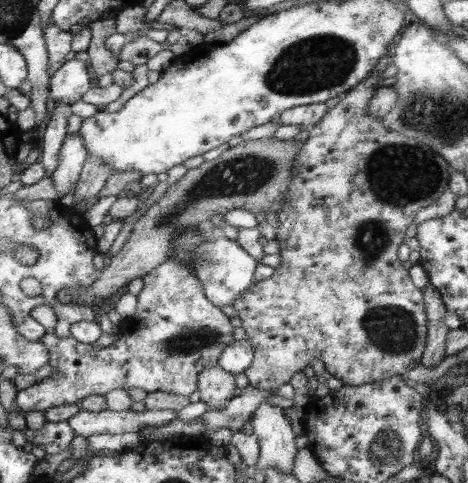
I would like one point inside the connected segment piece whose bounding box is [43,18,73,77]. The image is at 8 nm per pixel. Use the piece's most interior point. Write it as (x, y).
(58, 41)

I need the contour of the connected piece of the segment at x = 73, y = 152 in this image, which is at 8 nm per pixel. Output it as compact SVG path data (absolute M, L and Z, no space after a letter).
M80 132L66 136L60 150L59 166L51 172L50 177L54 182L54 189L58 197L62 197L62 199L57 199L59 202L68 201L67 194L78 183L87 154Z

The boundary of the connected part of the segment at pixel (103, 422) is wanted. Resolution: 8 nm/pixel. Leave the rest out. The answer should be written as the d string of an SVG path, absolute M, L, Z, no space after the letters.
M130 409L122 412L103 410L100 412L78 411L68 424L78 436L88 438L97 434L138 433L145 426L162 426L176 419L175 410L148 410L134 412Z

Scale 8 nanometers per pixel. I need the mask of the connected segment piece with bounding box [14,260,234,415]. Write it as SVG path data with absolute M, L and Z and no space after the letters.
M169 260L164 262L160 267L157 267L154 271L151 271L143 278L143 289L137 295L137 307L134 316L132 318L125 318L122 328L120 329L119 337L112 341L112 344L107 347L103 347L100 350L93 348L91 344L81 343L79 340L69 336L68 338L62 338L55 334L47 334L42 341L49 348L49 355L52 357L49 359L49 364L52 366L52 373L50 376L38 380L28 388L19 390L16 394L14 404L17 406L17 411L20 411L23 415L29 410L40 410L40 412L48 411L49 408L62 406L62 405L78 405L83 399L89 398L91 395L106 395L113 390L127 390L127 388L141 388L148 394L150 392L168 392L168 394L178 394L178 396L190 397L190 395L198 390L198 379L202 370L210 368L217 364L217 361L224 354L224 350L229 344L233 343L233 327L230 323L230 317L228 317L217 305L213 303L205 292L205 287L198 280L197 274L194 272L191 264L186 264L184 261Z

